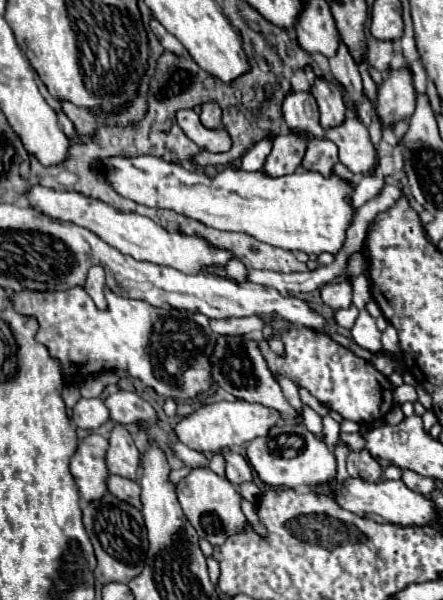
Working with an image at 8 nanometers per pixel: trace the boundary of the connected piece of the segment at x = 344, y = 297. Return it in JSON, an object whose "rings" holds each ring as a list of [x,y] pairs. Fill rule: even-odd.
{"rings":[[[340,282],[340,284],[326,284],[320,288],[322,300],[338,310],[338,308],[348,308],[352,304],[352,286],[350,282]]]}

